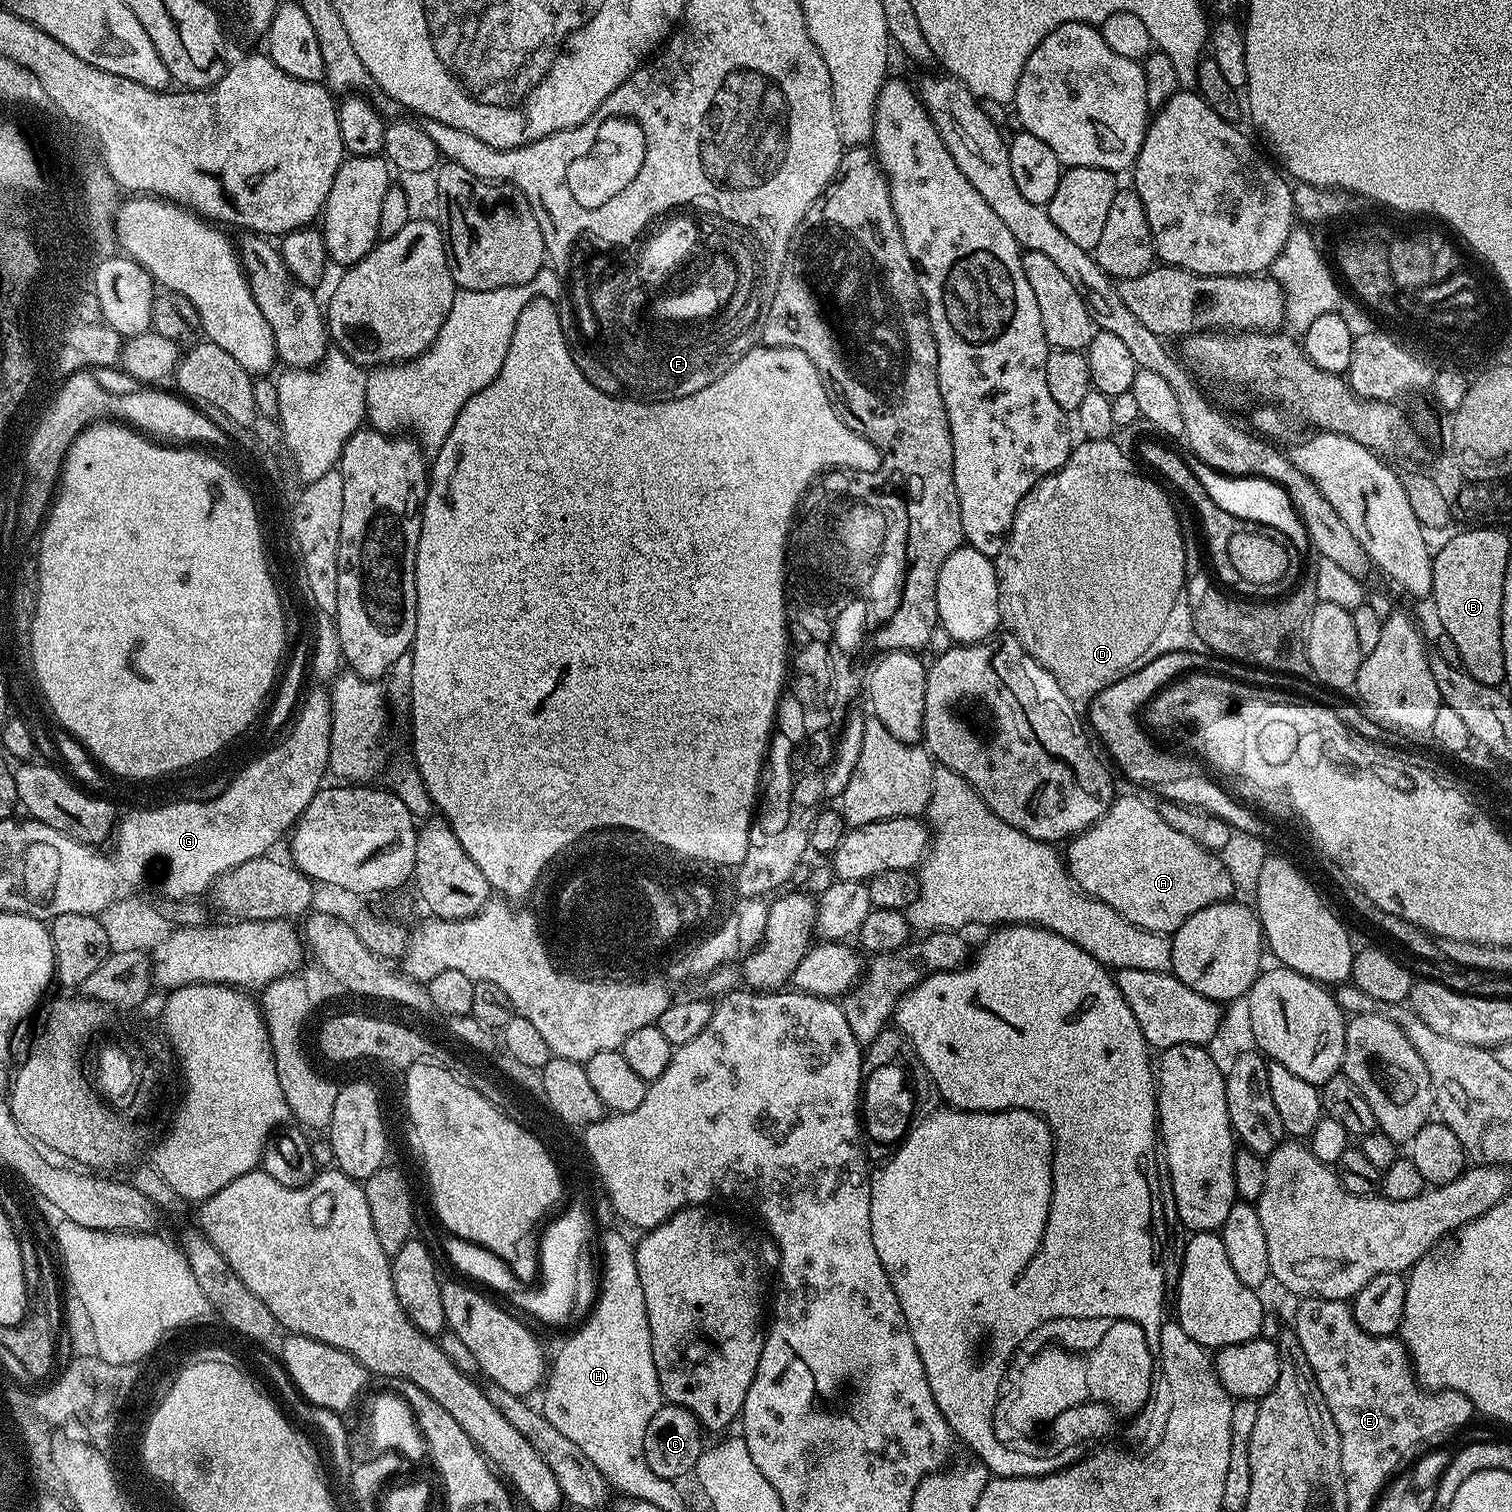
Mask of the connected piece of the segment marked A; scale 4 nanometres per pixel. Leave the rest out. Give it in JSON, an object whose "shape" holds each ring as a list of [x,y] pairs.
{"shape":[[[1117,795],[1108,811],[1096,823],[1091,824],[1085,832],[1073,836],[1067,841],[1066,863],[1072,881],[1096,900],[1110,906],[1122,918],[1134,926],[1144,928],[1157,934],[1171,934],[1190,918],[1211,904],[1227,901],[1234,885],[1227,866],[1217,853],[1206,850],[1186,838],[1179,830],[1174,830],[1163,820],[1159,807],[1147,804],[1140,796]]]}

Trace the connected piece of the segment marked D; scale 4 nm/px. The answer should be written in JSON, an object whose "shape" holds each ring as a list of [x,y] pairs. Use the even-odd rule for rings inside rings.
{"shape":[[[1115,439],[1084,440],[1077,443],[1069,454],[1068,461],[1052,475],[1039,480],[1026,499],[1016,507],[1012,530],[1007,533],[1004,548],[994,558],[998,578],[998,610],[1003,627],[1020,643],[1027,655],[1033,656],[1055,678],[1058,686],[1062,686],[1062,694],[1066,694],[1066,698],[1070,698],[1077,706],[1087,705],[1102,690],[1106,690],[1106,686],[1114,686],[1114,682],[1126,678],[1126,674],[1134,674],[1142,670],[1142,666],[1146,666],[1144,660],[1148,661],[1148,656],[1156,652],[1156,648],[1152,648],[1152,640],[1156,640],[1156,633],[1164,628],[1164,620],[1168,620],[1168,609],[1172,608],[1176,589],[1186,586],[1183,538],[1179,536],[1173,497],[1167,496],[1155,484],[1157,481],[1151,475],[1143,476],[1136,469],[1137,461],[1132,461],[1116,443]]]}

